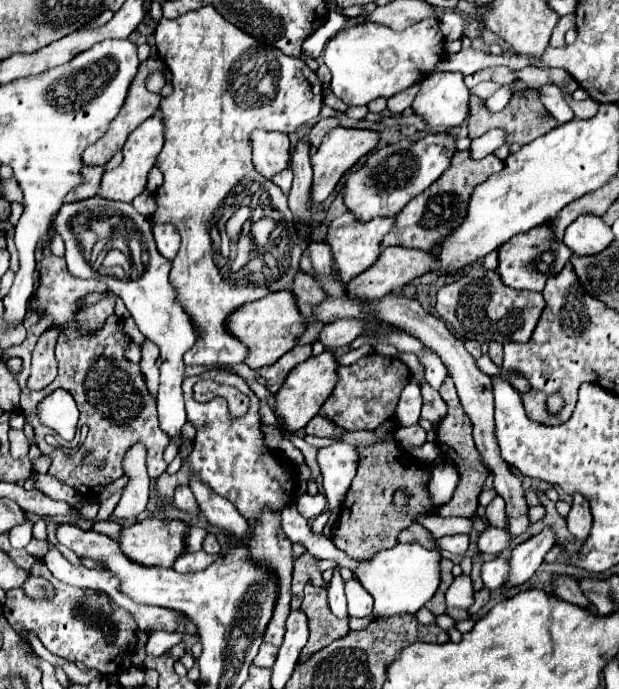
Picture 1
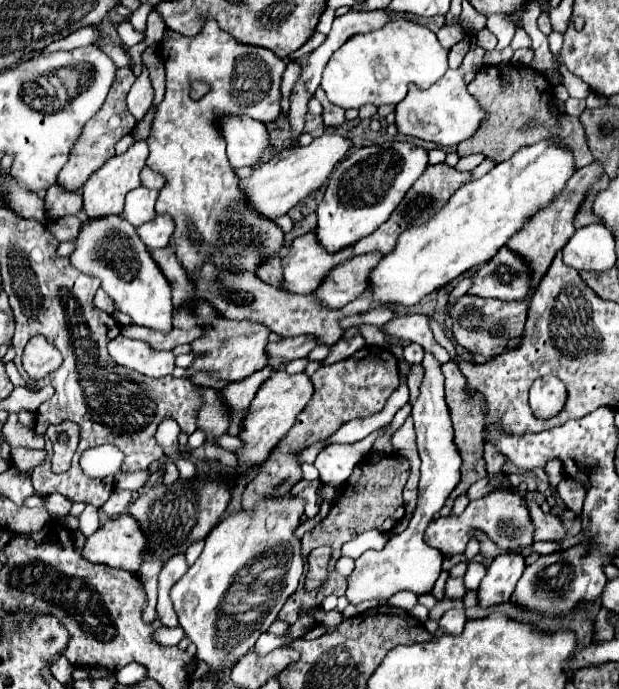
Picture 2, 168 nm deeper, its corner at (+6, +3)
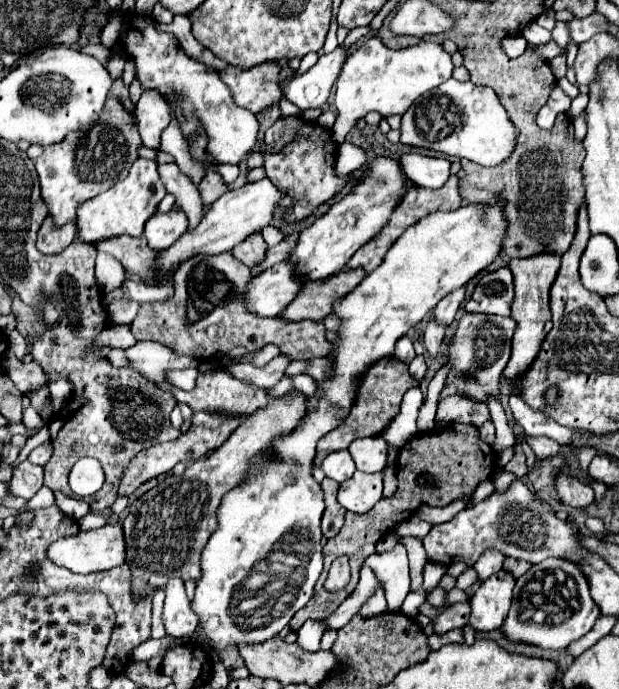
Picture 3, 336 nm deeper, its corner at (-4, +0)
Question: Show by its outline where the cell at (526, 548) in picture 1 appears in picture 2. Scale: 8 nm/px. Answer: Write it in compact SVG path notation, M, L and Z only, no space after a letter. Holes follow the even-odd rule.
M501 554L489 566L487 574L477 588L477 602L481 608L503 604L511 598L511 592L525 570L525 558L521 554Z

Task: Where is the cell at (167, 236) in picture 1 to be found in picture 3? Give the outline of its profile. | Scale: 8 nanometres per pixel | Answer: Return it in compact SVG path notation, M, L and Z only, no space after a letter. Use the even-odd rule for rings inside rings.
M171 209L169 213L155 213L145 223L143 235L149 247L161 253L169 249L185 231L187 231L187 217L183 215L183 211Z

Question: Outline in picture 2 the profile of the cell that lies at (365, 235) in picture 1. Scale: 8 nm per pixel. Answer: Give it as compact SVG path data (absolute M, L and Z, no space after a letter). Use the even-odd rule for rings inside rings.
M313 232L299 236L291 242L289 252L281 262L283 266L281 290L293 294L315 292L315 288L321 284L321 278L347 258L351 258L351 246L335 254L329 254L323 246L319 246Z

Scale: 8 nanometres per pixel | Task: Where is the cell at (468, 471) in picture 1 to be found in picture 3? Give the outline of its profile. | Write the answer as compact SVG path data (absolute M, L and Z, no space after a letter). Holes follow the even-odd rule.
M453 423L447 429L437 429L437 431L417 435L413 441L409 441L401 449L401 453L409 453L409 459L403 459L397 465L395 495L383 497L377 503L377 507L369 513L363 513L363 515L345 513L345 525L341 527L341 531L335 537L327 539L327 543L323 547L325 569L314 587L314 594L307 603L307 607L303 607L303 611L293 615L293 619L289 623L293 627L293 631L297 631L307 619L329 617L343 603L343 599L355 591L355 587L359 583L361 561L373 553L377 539L381 535L389 533L389 529L393 529L397 523L411 517L415 513L415 509L419 507L419 503L429 503L432 507L445 507L460 497L467 497L475 491L475 487L481 481L485 481L487 477L493 475L493 467L497 465L495 463L497 455L493 453L493 449L487 443L481 441L479 429L473 425L461 425L461 423ZM339 555L347 556L339 557ZM349 563L351 563L351 571L349 571ZM327 571L329 571L329 575L327 575ZM326 578L327 581L325 581ZM349 579L351 579L351 585L347 585ZM339 589L345 589L345 597L341 597ZM329 591L337 591L337 593L329 593Z

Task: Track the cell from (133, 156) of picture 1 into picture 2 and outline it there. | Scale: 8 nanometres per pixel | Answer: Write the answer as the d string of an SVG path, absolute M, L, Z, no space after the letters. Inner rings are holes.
M135 142L125 154L121 156L113 156L99 172L95 172L87 184L83 186L81 194L83 194L83 212L89 220L93 218L105 218L105 216L121 216L123 214L123 200L127 196L127 192L131 192L133 188L141 186L141 178L139 172L143 170L147 160L147 142Z

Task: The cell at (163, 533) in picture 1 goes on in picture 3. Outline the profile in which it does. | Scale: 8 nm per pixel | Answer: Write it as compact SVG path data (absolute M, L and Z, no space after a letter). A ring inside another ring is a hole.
M119 523L115 525L105 525L101 529L93 529L93 531L79 531L73 537L63 537L57 539L55 543L51 543L49 547L49 559L53 563L59 563L63 567L67 567L69 571L77 571L77 573L97 573L97 571L107 571L113 567L119 567L125 563L125 537L123 537L123 527Z

